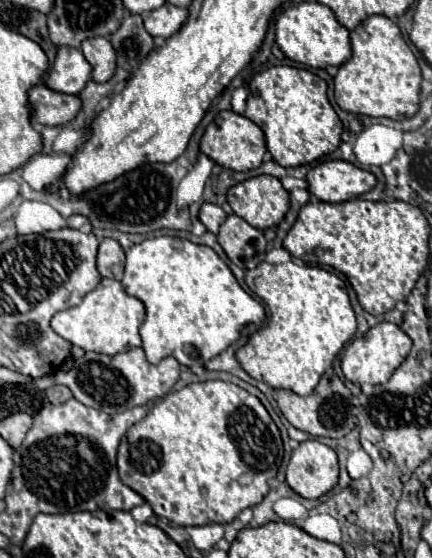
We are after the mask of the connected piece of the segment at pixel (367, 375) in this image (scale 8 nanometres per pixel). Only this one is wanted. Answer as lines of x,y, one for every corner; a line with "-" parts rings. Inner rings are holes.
377,323
365,335
353,339
345,347
345,351
341,355
343,375
345,375
345,379
349,379
355,385
363,385
363,383
371,383
371,385
387,383
389,377
393,375
393,371
407,357
409,349
411,349
411,339
397,325
393,325
393,323

